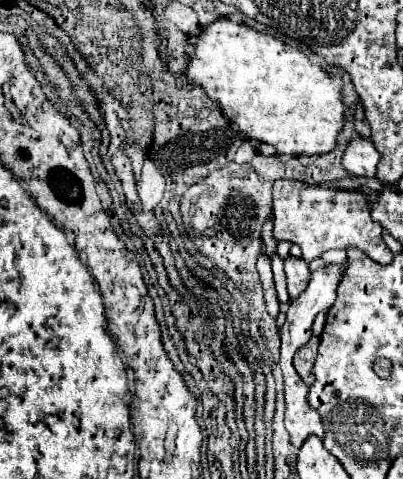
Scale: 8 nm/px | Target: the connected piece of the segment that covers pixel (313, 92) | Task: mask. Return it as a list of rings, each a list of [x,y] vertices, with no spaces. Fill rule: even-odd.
[[[217,19],[197,35],[185,79],[199,85],[241,133],[273,145],[279,155],[321,155],[337,145],[345,109],[341,101],[343,81],[325,75],[295,47],[285,45],[283,49],[283,43],[269,33]]]

